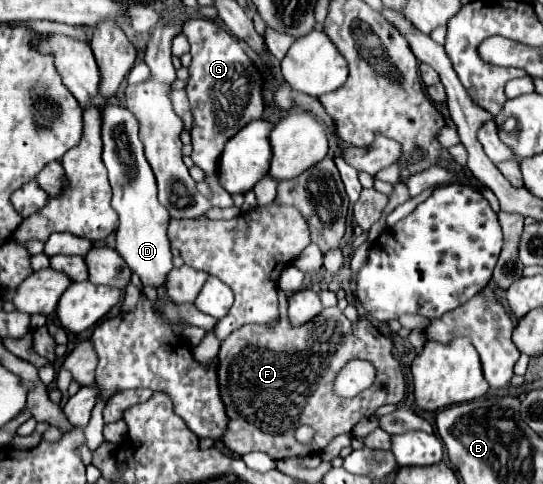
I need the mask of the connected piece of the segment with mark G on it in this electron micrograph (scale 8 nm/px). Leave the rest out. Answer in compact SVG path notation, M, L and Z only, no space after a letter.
M187 19L183 25L183 33L191 43L193 63L189 67L189 83L187 97L193 113L193 153L191 159L197 167L201 167L207 175L207 183L213 191L213 207L231 207L231 195L217 181L217 163L225 149L225 143L241 131L247 123L261 119L263 113L263 97L261 97L261 73L249 61L239 41L209 19Z

